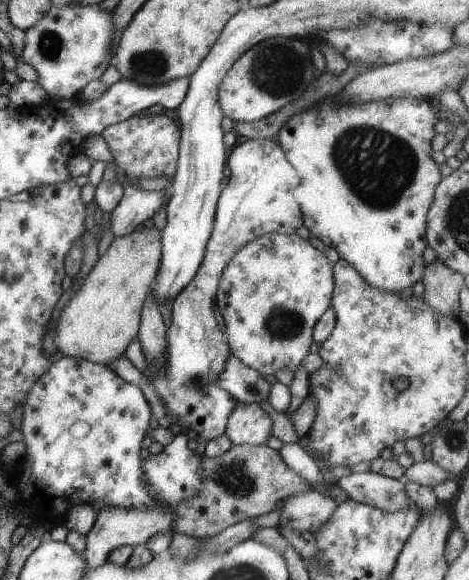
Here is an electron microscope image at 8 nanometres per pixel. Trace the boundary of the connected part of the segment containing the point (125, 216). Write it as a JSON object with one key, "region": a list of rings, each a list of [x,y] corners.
{"region":[[[118,173],[116,182],[123,187],[124,193],[110,212],[110,231],[114,238],[119,238],[150,218],[162,203],[163,197],[170,194],[170,190],[139,190],[130,185],[122,173]]]}

